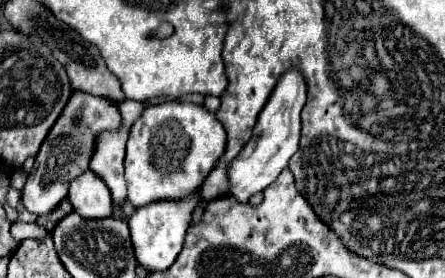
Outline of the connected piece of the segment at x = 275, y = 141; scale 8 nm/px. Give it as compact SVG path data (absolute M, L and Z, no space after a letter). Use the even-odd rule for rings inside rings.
M292 69L280 77L276 89L272 91L268 103L264 105L262 113L258 115L258 121L252 131L252 139L244 145L240 155L232 159L228 177L230 177L230 195L234 195L240 203L246 203L254 193L260 193L266 189L288 165L290 157L298 151L300 143L300 113L306 103L306 83L304 77Z

